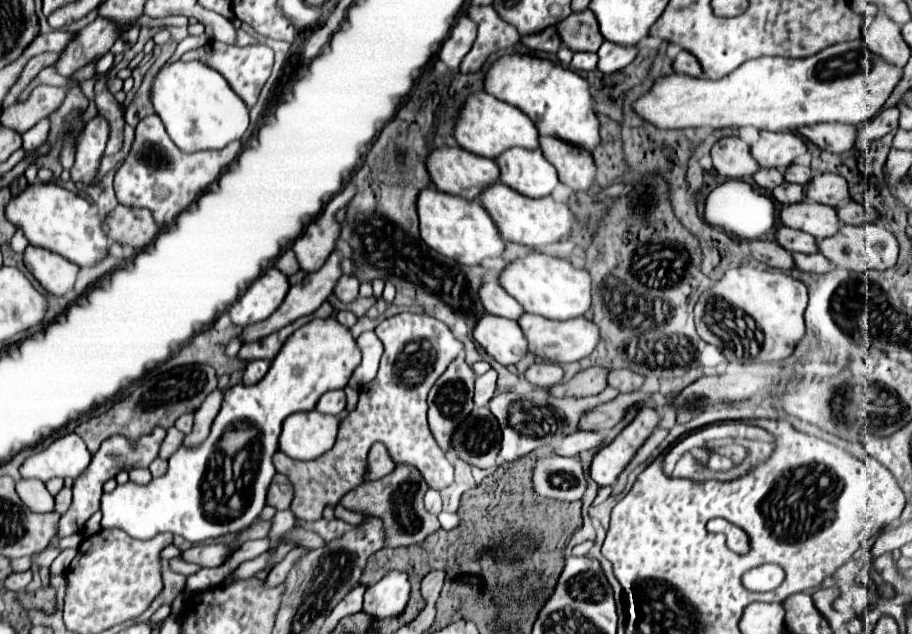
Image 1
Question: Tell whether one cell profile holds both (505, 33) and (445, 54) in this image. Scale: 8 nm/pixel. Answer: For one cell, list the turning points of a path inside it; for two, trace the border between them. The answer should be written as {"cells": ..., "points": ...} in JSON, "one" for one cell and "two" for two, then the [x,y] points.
{"cells":"two","points":[[459,72],[460,64],[470,52],[477,39],[477,25],[465,12]]}

